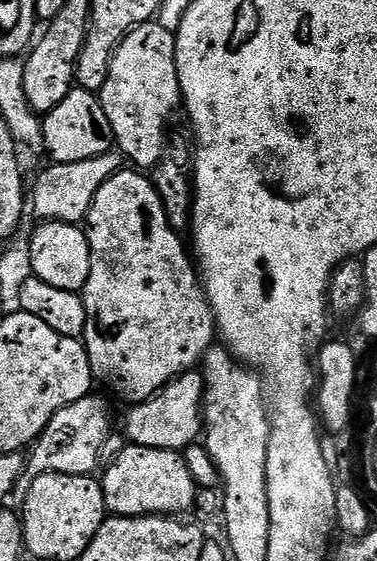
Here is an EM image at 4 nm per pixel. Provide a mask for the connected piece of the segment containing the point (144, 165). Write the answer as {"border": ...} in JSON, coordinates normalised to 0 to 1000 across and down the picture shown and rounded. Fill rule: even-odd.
{"border":[[[416,36],[385,39],[342,53],[324,66],[324,77],[302,87],[286,121],[286,143],[276,143],[276,157],[265,162],[276,207],[286,207],[286,221],[297,221],[305,262],[337,291],[353,292],[377,307],[395,305],[424,285],[440,262],[440,223],[451,217],[451,201],[477,189],[464,66],[464,55],[435,50]]]}

